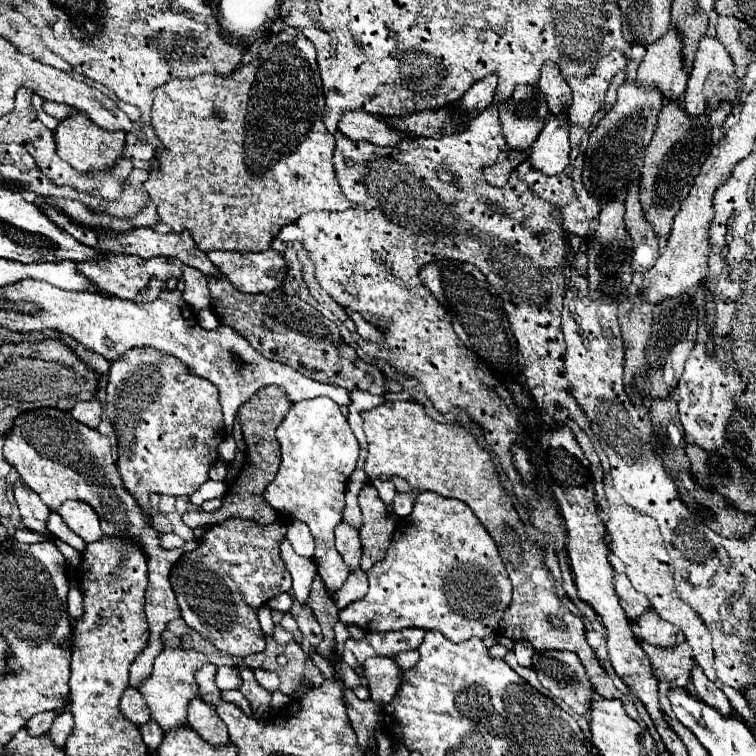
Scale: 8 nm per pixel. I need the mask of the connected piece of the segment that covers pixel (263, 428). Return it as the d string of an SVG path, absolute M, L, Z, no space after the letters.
M268 385L260 391L256 391L240 407L238 421L242 425L242 433L244 433L244 441L246 441L246 461L240 469L240 475L230 485L220 509L216 509L212 513L188 511L188 513L182 515L184 525L188 525L190 529L196 529L196 527L202 527L202 525L218 525L218 523L222 523L224 519L230 519L230 517L250 519L254 523L266 525L266 523L274 523L278 519L278 513L262 499L262 489L268 487L268 483L274 479L274 475L280 467L280 445L278 445L278 439L276 439L276 427L282 423L282 419L286 417L290 407L292 407L290 399L286 397L282 387L278 387L278 385Z

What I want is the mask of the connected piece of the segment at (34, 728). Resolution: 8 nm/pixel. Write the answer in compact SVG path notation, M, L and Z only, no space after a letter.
M38 713L38 715L34 715L34 717L26 723L28 735L38 737L38 735L48 733L48 729L50 729L50 725L52 725L54 719L56 719L56 713Z

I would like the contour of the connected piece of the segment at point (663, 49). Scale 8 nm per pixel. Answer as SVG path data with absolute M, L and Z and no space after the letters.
M672 25L666 35L648 45L646 55L638 67L638 83L644 87L658 87L664 97L682 99L688 83L682 49L684 37Z

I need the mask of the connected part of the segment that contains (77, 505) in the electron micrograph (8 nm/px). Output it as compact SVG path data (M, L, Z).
M64 501L56 509L56 513L84 541L100 541L102 539L100 521L96 517L96 511L92 511L92 507L88 503L82 503L82 501Z

